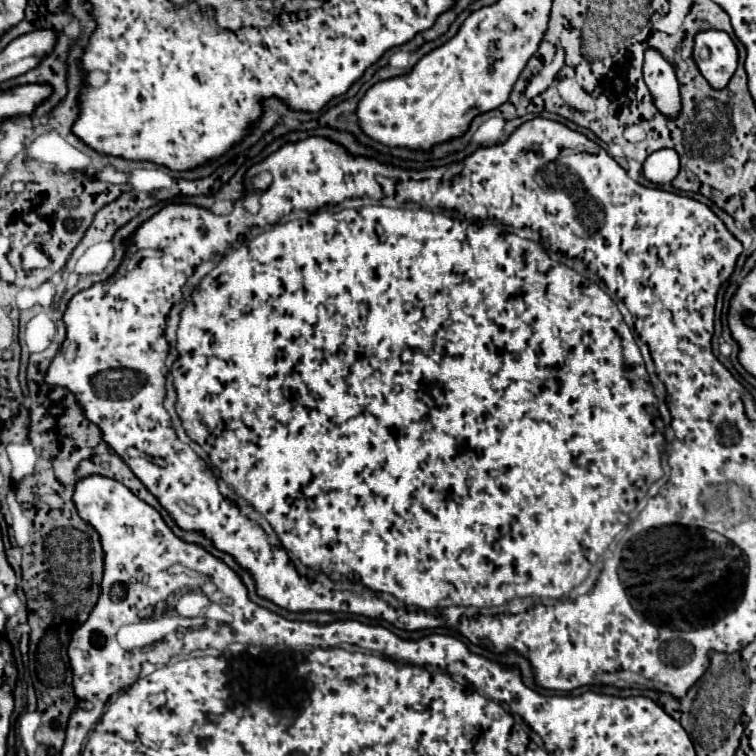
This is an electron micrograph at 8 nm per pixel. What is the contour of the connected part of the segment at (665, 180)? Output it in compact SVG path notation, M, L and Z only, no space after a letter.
M660 149L654 151L642 165L642 173L648 181L658 183L658 185L668 185L672 179L678 175L680 163L678 163L678 153L670 149Z

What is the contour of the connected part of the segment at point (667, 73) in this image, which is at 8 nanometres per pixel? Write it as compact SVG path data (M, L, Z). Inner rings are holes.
M648 47L644 51L642 73L644 73L644 83L652 95L654 107L664 117L676 119L682 111L682 99L678 91L678 79L676 79L674 65L668 63L658 49Z

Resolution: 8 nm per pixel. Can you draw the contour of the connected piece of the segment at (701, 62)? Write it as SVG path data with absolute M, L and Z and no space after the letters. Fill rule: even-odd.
M698 31L692 55L698 71L712 89L724 89L738 67L738 51L726 31Z

